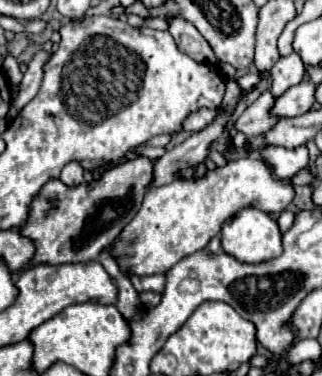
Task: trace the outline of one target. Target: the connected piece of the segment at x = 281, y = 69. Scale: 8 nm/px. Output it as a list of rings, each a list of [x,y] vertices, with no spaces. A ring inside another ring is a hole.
[[[289,54],[277,60],[277,64],[271,68],[271,78],[273,78],[273,86],[271,92],[273,96],[281,96],[287,88],[299,84],[305,76],[305,64],[301,60],[299,54]]]

